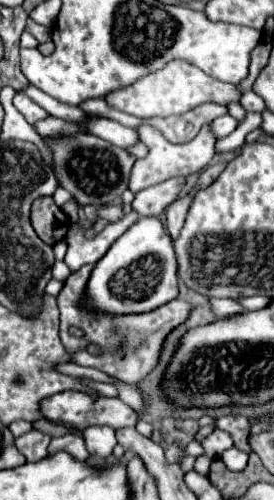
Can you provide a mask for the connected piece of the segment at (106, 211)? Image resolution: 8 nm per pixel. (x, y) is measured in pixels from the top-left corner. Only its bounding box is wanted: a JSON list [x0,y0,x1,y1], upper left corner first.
[99,206,123,222]

